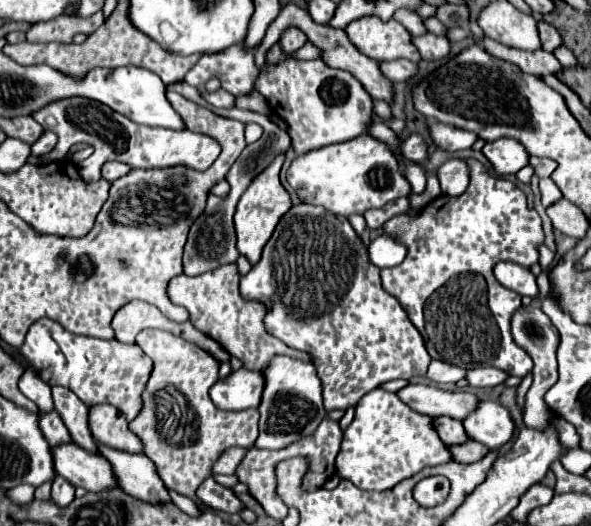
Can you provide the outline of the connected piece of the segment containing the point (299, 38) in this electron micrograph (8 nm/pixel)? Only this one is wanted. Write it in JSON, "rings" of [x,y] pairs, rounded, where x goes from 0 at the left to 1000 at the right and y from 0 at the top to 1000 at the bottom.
{"rings":[[[487,51],[487,59],[477,63],[477,74],[474,74],[474,86],[484,101],[504,97],[504,89],[511,89],[514,82],[518,82],[518,67],[511,67],[504,51]]]}

